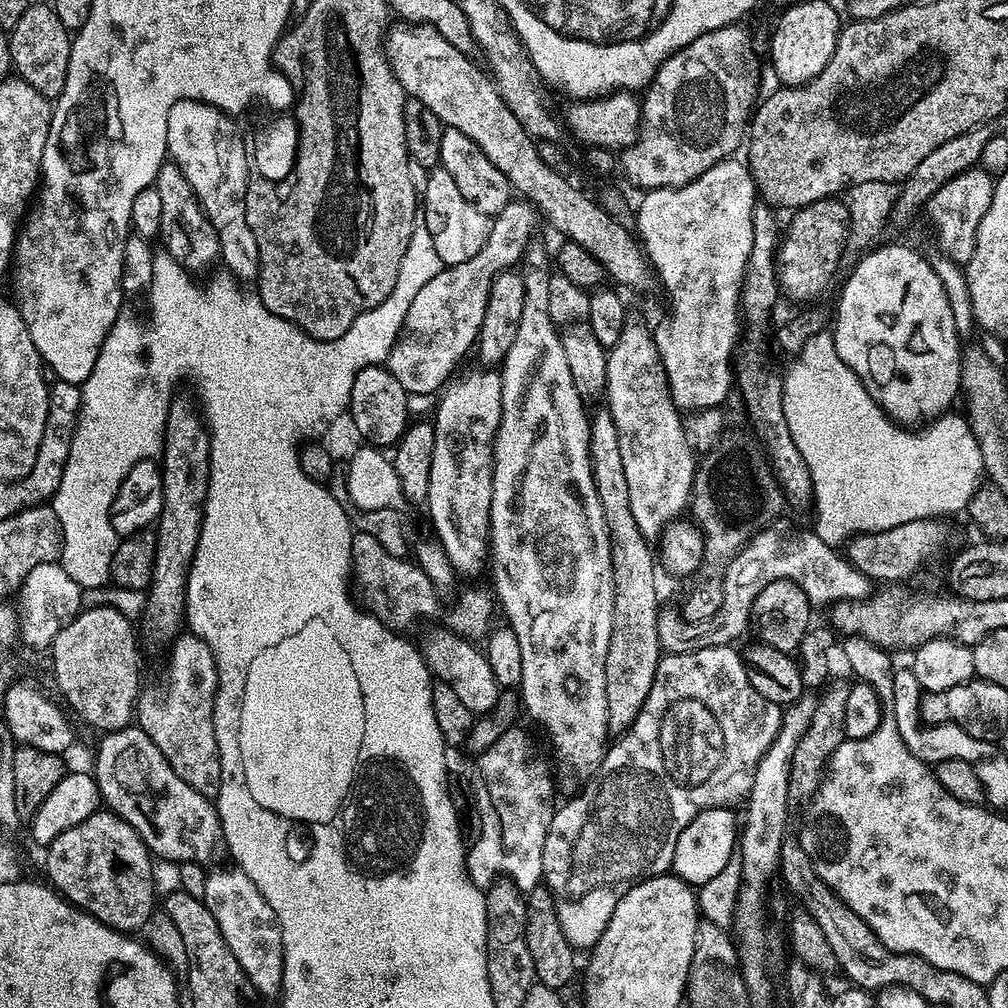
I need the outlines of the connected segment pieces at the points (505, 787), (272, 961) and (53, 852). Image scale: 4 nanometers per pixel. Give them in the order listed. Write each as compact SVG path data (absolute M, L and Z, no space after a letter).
M511 726L478 757L482 792L486 797L485 816L480 820L480 837L471 841L466 852L466 867L472 881L487 889L501 878L507 878L521 893L527 894L541 883L542 854L554 811L554 776L550 764L536 753L526 733Z
M239 866L231 867L208 872L204 905L210 914L214 914L214 922L218 922L218 930L222 938L226 938L226 946L230 946L234 958L238 958L238 966L242 966L257 993L261 997L279 997L282 991L280 979L284 973L284 947L276 915L247 874Z
M97 810L90 818L78 822L78 826L62 830L45 852L48 852L44 856L47 883L57 890L62 889L68 903L118 932L132 934L135 928L136 931L143 929L157 907L158 893L151 880L153 855L143 838L121 816Z

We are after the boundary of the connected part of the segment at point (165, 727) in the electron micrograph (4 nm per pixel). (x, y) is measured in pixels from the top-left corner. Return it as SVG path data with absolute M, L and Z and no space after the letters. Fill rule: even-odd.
M180 634L171 641L171 644L172 649L168 652L168 661L165 662L164 669L153 680L145 679L143 681L136 700L134 720L140 729L151 738L154 746L158 746L158 750L162 750L162 758L166 758L166 762L174 770L174 774L178 774L178 778L182 778L182 782L186 782L186 786L198 790L198 794L215 798L222 778L222 762L212 717L214 698L218 690L216 659L212 648L201 636Z

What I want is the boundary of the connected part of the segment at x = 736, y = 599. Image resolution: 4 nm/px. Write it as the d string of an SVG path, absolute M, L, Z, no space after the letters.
M777 522L769 528L762 528L758 535L726 565L725 572L728 573L725 574L724 580L722 579L724 601L714 614L710 614L710 618L689 622L677 612L677 609L675 612L668 606L661 607L658 614L658 638L661 649L668 652L693 652L696 648L713 648L719 644L731 645L736 642L732 640L738 639L747 628L750 628L754 598L758 598L762 586L766 586L772 580L794 581L798 586L802 586L806 598L814 606L820 606L820 604L835 606L841 604L843 600L862 600L873 591L873 581L869 580L866 574L858 571L841 553L839 556L836 553L839 551L836 551L833 545L822 542L822 538L818 538L818 534L811 527L795 528L792 524L784 523Z

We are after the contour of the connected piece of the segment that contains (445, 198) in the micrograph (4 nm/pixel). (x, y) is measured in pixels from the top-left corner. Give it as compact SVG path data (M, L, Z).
M437 166L427 176L428 181L422 184L422 222L426 230L430 230L430 238L434 238L434 250L438 250L438 258L446 266L474 258L474 254L488 244L492 225L490 217L462 198L454 178L450 178L444 168Z

